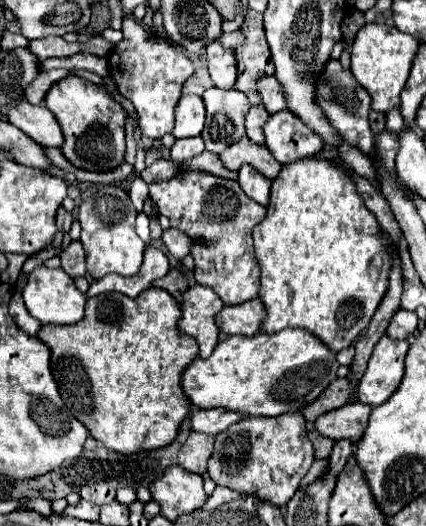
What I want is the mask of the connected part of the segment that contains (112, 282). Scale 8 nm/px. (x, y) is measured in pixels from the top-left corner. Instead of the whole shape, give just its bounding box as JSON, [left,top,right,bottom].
[88,245,168,297]

